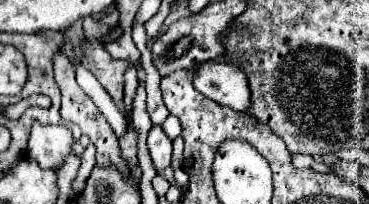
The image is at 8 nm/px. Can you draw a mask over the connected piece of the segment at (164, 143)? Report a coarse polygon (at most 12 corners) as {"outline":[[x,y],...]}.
{"outline":[[159,124],[147,136],[155,170],[171,162],[171,140]]}

